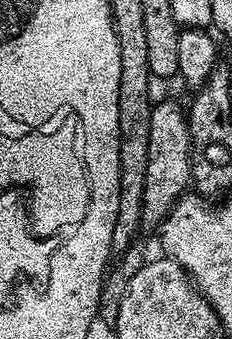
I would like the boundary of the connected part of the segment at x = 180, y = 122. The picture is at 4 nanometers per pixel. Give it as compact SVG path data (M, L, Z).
M157 101L150 111L150 142L147 146L146 183L141 213L141 224L145 229L156 230L169 216L175 202L186 196L193 180L192 151L186 110L182 106L180 109L173 101Z

